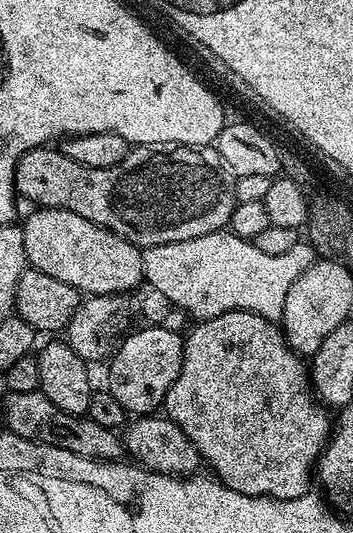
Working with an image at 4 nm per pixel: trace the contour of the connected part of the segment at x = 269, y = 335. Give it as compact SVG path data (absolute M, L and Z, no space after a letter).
M235 310L226 312L222 316L206 318L195 323L196 326L184 338L184 359L182 360L182 372L178 372L178 380L170 388L162 407L163 413L171 418L182 432L194 444L194 448L200 453L205 463L212 465L211 473L224 485L234 492L242 492L250 496L262 496L263 498L277 498L278 500L294 500L309 493L314 486L314 471L317 469L320 454L328 445L328 439L332 437L334 418L327 409L318 401L310 381L310 370L305 359L288 347L288 340L284 337L283 329L275 321L258 316L252 310Z

